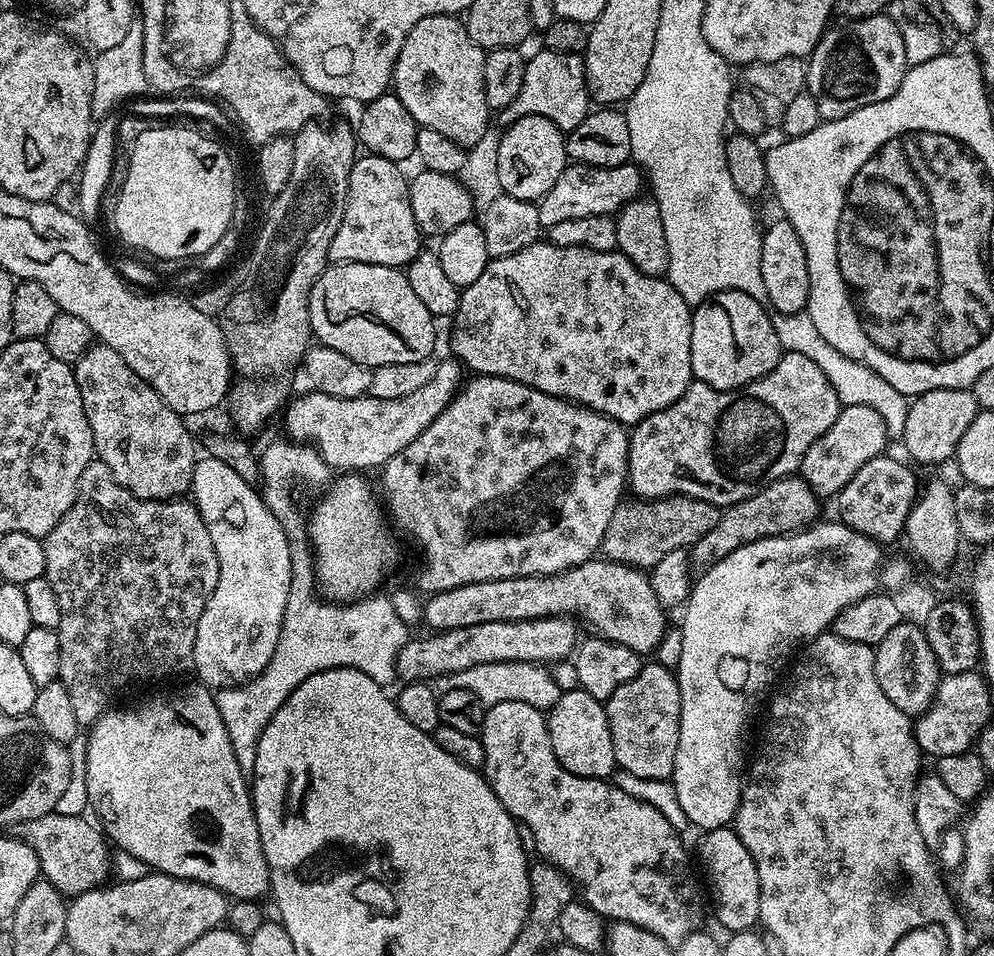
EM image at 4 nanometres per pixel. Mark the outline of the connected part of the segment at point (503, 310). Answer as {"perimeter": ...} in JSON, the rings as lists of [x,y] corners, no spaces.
{"perimeter":[[[537,242],[518,250],[514,254],[506,254],[489,259],[486,270],[470,286],[463,288],[460,294],[460,305],[452,324],[451,355],[459,360],[469,373],[482,376],[501,376],[519,384],[530,386],[534,390],[542,390],[551,396],[563,400],[571,400],[574,404],[583,404],[615,420],[625,426],[635,426],[650,414],[670,406],[678,398],[682,398],[689,384],[693,383],[692,363],[690,362],[690,334],[692,333],[693,309],[674,290],[667,279],[659,276],[647,276],[630,262],[619,250],[603,252],[578,246],[554,246],[547,242]]]}

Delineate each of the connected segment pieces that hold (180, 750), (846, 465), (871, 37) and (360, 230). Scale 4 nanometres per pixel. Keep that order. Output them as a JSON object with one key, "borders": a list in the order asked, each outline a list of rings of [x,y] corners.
{"borders":[[[[193,682],[189,688],[181,692],[172,692],[169,696],[160,696],[157,700],[148,700],[137,708],[113,707],[102,713],[87,729],[88,745],[86,746],[86,760],[84,784],[88,792],[88,803],[91,811],[96,811],[95,819],[102,825],[102,831],[113,845],[117,844],[120,852],[133,855],[149,869],[164,872],[167,876],[202,882],[206,886],[216,887],[220,892],[232,900],[259,901],[260,896],[267,897],[270,892],[268,882],[268,863],[266,854],[262,850],[262,838],[258,834],[256,821],[256,807],[252,805],[250,780],[238,766],[238,758],[234,758],[234,746],[230,746],[230,734],[226,734],[226,722],[222,722],[222,714],[218,714],[218,706],[213,689]]],[[[844,406],[841,407],[838,418],[822,438],[818,438],[806,450],[806,454],[800,463],[799,475],[821,498],[834,498],[870,462],[870,458],[878,458],[885,455],[884,448],[890,443],[890,437],[886,430],[886,422],[882,422],[882,414],[878,410],[870,410],[870,406]]],[[[888,14],[850,20],[841,25],[841,28],[829,27],[806,60],[806,90],[818,102],[821,121],[837,120],[862,106],[890,98],[910,67],[906,46],[902,46],[900,24],[892,21]]],[[[371,154],[357,155],[348,178],[348,193],[342,214],[342,224],[338,226],[338,232],[334,234],[334,240],[330,242],[329,261],[337,264],[362,262],[374,266],[403,269],[421,252],[422,233],[420,227],[414,222],[408,198],[408,180],[400,173],[400,168],[401,165],[395,160],[387,160]]]]}

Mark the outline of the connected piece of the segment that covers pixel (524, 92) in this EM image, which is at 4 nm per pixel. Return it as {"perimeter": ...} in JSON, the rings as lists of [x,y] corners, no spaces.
{"perimeter":[[[541,47],[539,51],[525,59],[522,90],[518,90],[518,98],[514,98],[510,106],[499,109],[501,125],[513,124],[518,118],[541,116],[550,118],[550,122],[554,122],[554,126],[558,126],[561,132],[570,133],[574,126],[578,126],[578,122],[588,117],[590,111],[583,55],[558,54],[546,47]]]}

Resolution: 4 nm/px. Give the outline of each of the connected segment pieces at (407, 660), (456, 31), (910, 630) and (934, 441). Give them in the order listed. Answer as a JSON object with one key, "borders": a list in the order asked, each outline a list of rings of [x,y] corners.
{"borders":[[[[547,616],[537,620],[462,626],[458,630],[429,635],[429,640],[410,638],[406,646],[398,650],[396,675],[404,682],[435,682],[440,676],[452,675],[483,663],[522,662],[548,666],[553,662],[564,662],[578,647],[576,628],[575,619]]],[[[431,16],[422,18],[402,42],[402,50],[396,59],[392,71],[391,87],[394,94],[410,110],[417,125],[422,128],[433,128],[438,134],[446,134],[454,142],[465,146],[476,144],[488,132],[488,115],[490,109],[486,102],[484,89],[485,49],[478,47],[474,38],[470,38],[468,25],[456,16]]],[[[901,622],[898,626],[894,626],[894,630],[890,630],[890,634],[886,634],[886,638],[882,638],[880,644],[874,648],[876,657],[874,658],[874,674],[878,678],[878,686],[882,686],[882,694],[886,694],[886,698],[890,698],[890,702],[894,702],[894,706],[898,706],[898,710],[902,710],[909,718],[917,718],[932,704],[932,699],[936,696],[936,691],[940,688],[940,679],[942,673],[934,650],[930,650],[930,642],[926,642],[926,634],[923,627],[919,623],[908,624]]],[[[966,388],[930,390],[915,397],[908,405],[906,430],[902,437],[908,451],[907,459],[917,460],[920,464],[944,464],[947,460],[949,463],[956,455],[958,442],[962,442],[962,434],[966,434],[966,426],[974,422],[977,411],[974,394]]]]}

